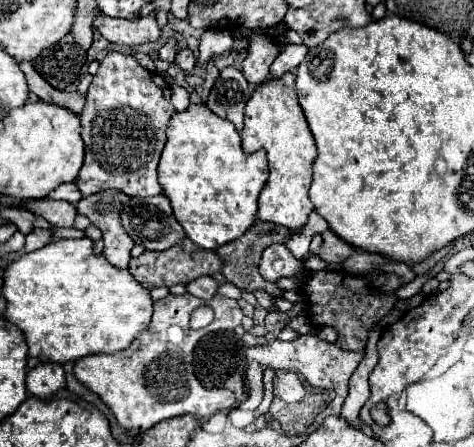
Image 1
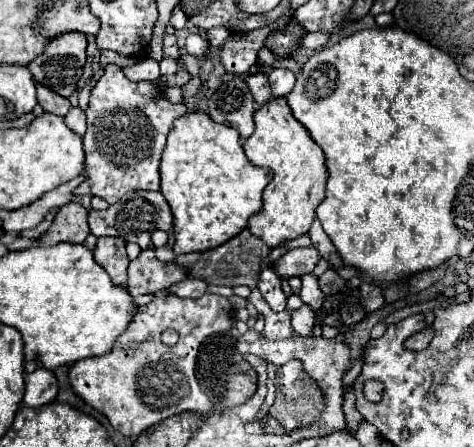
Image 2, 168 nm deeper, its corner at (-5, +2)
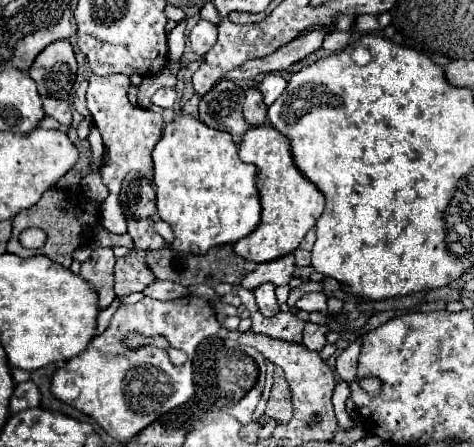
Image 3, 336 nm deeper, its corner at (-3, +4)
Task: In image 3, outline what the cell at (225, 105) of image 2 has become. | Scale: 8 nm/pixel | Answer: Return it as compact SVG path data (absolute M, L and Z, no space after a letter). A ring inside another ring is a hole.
M220 81L200 99L200 121L208 127L228 131L234 143L240 143L248 129L242 103L244 89L234 81Z

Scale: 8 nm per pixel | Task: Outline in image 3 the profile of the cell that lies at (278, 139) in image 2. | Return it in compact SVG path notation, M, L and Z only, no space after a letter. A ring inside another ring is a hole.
M266 123L250 127L242 143L238 145L238 151L244 163L252 163L260 169L258 187L262 197L262 221L256 231L234 243L236 253L254 263L272 261L286 253L292 253L294 249L298 249L304 235L314 227L316 219L324 211L324 195L296 167L290 139L280 131L276 131L272 125Z

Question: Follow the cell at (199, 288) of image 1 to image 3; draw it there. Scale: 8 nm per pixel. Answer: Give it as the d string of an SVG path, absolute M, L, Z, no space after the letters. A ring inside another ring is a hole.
M154 281L152 287L142 291L146 297L152 299L160 299L160 301L172 301L172 299L180 299L188 295L188 287L174 283L174 281Z

